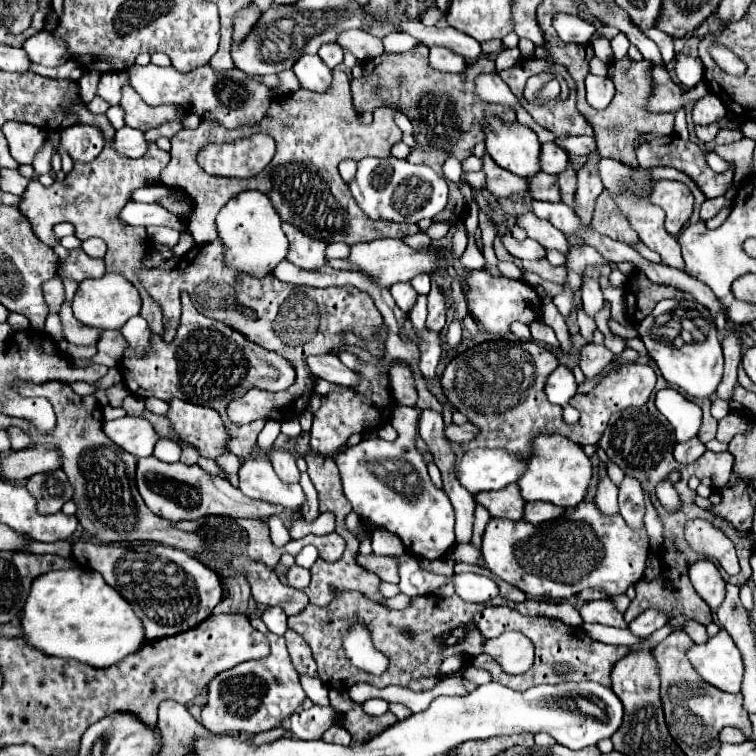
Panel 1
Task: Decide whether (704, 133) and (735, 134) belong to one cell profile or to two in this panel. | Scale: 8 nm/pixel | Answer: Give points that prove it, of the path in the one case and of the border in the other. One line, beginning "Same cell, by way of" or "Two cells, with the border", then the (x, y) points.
Two cells, with the border (704, 144), (714, 141), (715, 137), (719, 134), (720, 129)

